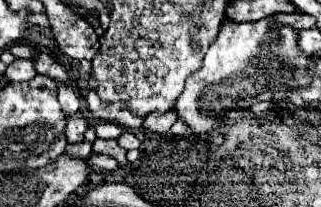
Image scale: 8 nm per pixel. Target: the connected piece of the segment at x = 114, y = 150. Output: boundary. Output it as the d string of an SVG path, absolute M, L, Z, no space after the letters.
M97 139L97 141L93 143L93 151L117 159L117 163L119 163L121 167L129 165L129 161L127 161L127 157L125 157L125 149L121 149L115 141L101 141L101 139Z

